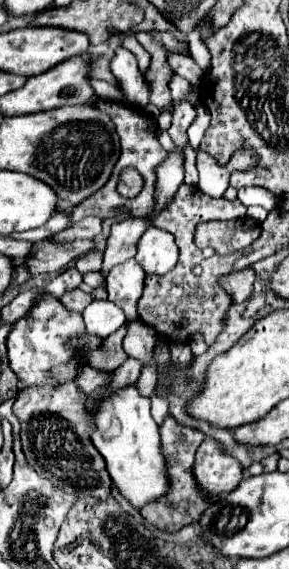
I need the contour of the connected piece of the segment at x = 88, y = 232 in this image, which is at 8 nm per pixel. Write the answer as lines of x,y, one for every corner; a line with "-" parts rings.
90,217
90,219
82,219
80,223
76,223
74,227
68,227
64,231
60,231
58,235
54,235
54,241
74,241
74,239
94,239
102,233
102,219
98,217

